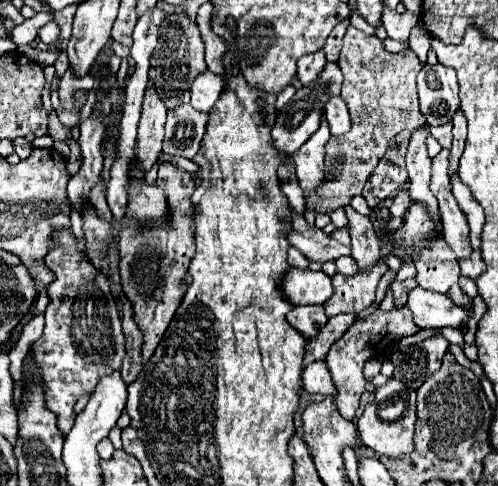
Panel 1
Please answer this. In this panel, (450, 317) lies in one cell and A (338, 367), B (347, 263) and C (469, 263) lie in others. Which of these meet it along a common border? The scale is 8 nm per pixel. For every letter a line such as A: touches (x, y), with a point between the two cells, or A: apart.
A: touches (412, 317)
B: apart
C: apart

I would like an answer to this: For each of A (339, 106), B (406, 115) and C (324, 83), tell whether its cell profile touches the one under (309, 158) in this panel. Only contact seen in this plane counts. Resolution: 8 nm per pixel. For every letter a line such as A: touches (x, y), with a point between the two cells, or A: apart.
A: touches (327, 123)
B: touches (322, 168)
C: touches (310, 137)

